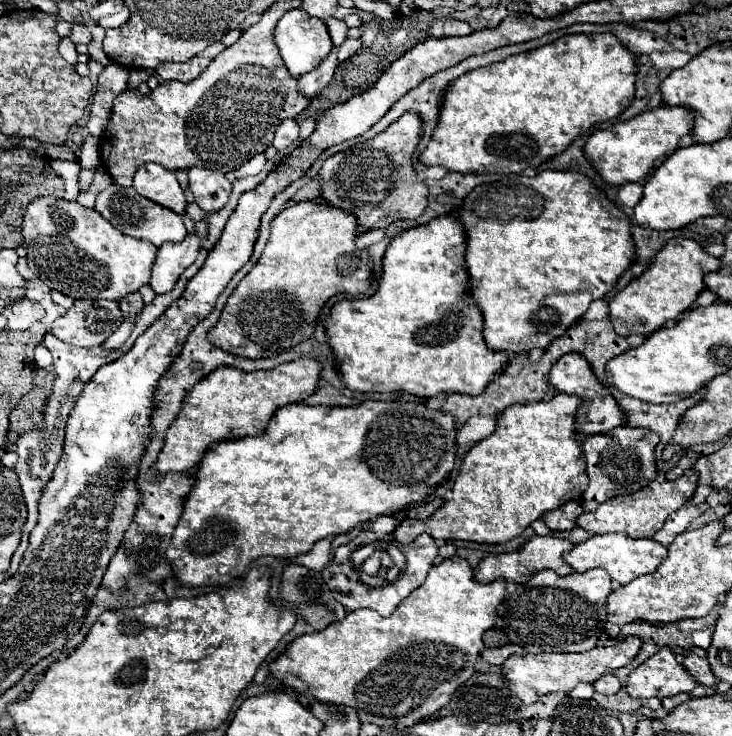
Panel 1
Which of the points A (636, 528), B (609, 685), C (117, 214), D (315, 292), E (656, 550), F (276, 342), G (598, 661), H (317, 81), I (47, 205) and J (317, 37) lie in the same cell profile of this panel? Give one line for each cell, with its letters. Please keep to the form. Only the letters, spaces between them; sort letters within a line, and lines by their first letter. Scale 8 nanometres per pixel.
A
B
C
D F
E
G
H
I
J

